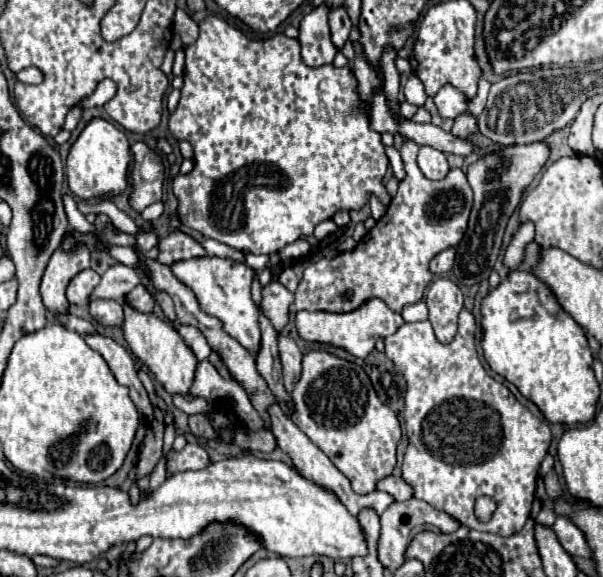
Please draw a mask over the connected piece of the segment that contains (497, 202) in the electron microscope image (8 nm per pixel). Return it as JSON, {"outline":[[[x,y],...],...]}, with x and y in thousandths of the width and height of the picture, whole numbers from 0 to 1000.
{"outline":[[[889,244],[876,251],[833,255],[819,265],[799,269],[793,279],[786,279],[776,289],[773,303],[786,331],[786,355],[783,355],[783,369],[779,369],[769,414],[756,428],[756,452],[753,452],[750,470],[760,490],[779,497],[779,494],[789,494],[809,484],[826,449],[826,438],[829,438],[833,404],[839,397],[839,386],[846,373],[852,369],[852,362],[859,359],[859,352],[866,348],[872,324],[905,286],[909,272],[912,272],[912,255],[905,251],[905,244]]]}

